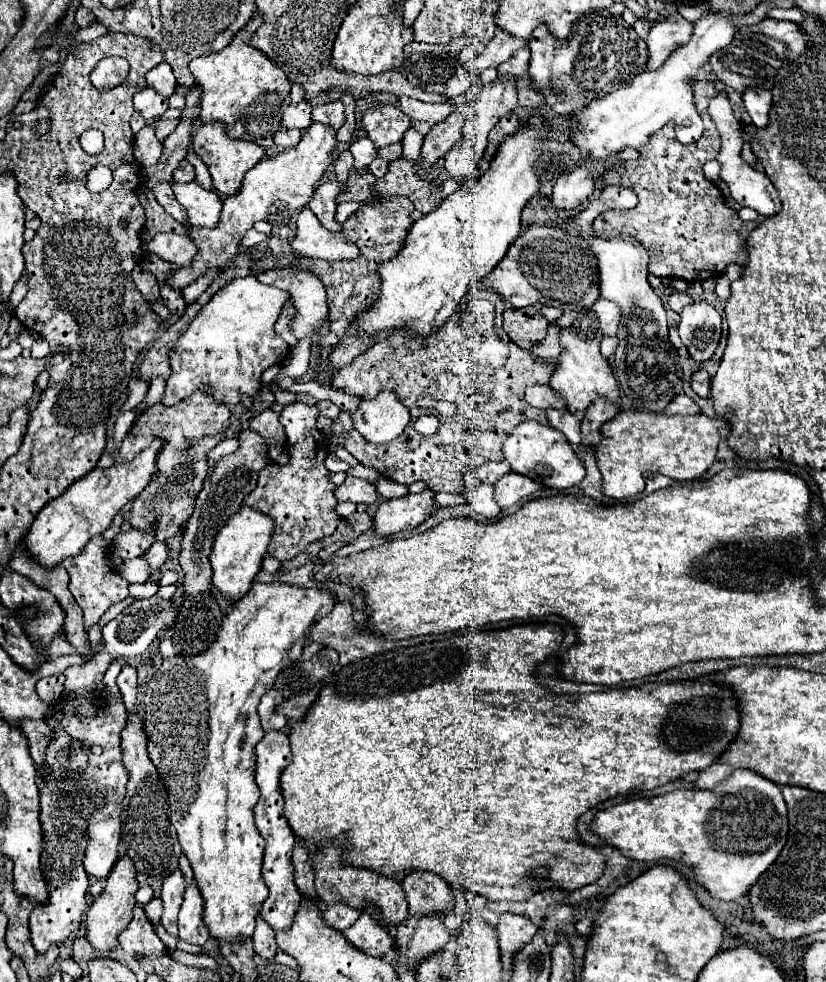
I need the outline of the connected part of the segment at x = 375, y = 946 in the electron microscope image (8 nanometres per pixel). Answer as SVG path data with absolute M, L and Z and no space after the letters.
M362 913L358 921L352 927L348 927L348 931L342 931L342 935L356 949L374 957L384 957L384 953L392 949L392 943L394 943L388 931L384 931L384 927L378 927L376 921L368 913L366 915Z

